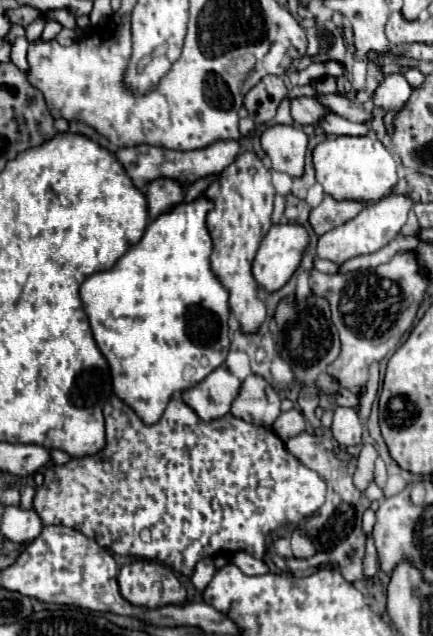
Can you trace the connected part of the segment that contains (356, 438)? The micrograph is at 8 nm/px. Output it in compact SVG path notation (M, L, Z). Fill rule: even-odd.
M336 408L334 422L332 422L332 434L342 448L360 444L362 442L362 424L358 420L356 410Z

